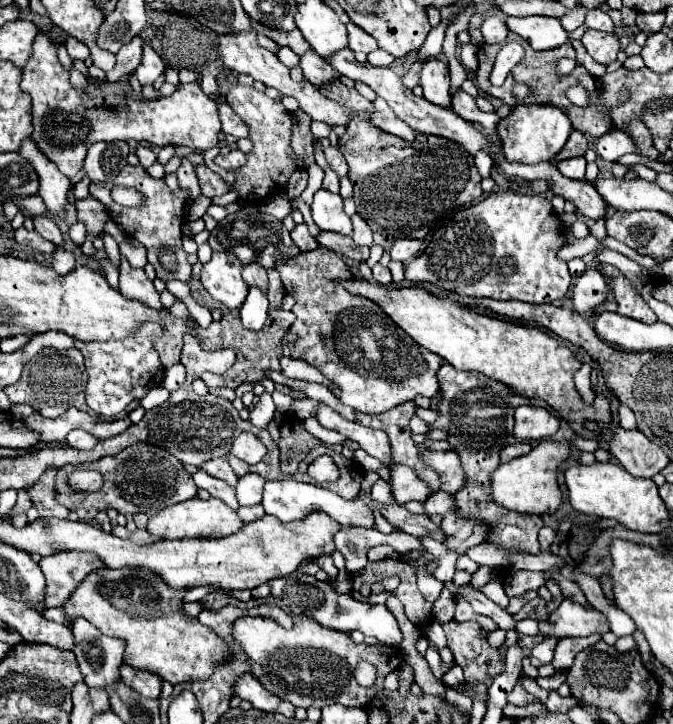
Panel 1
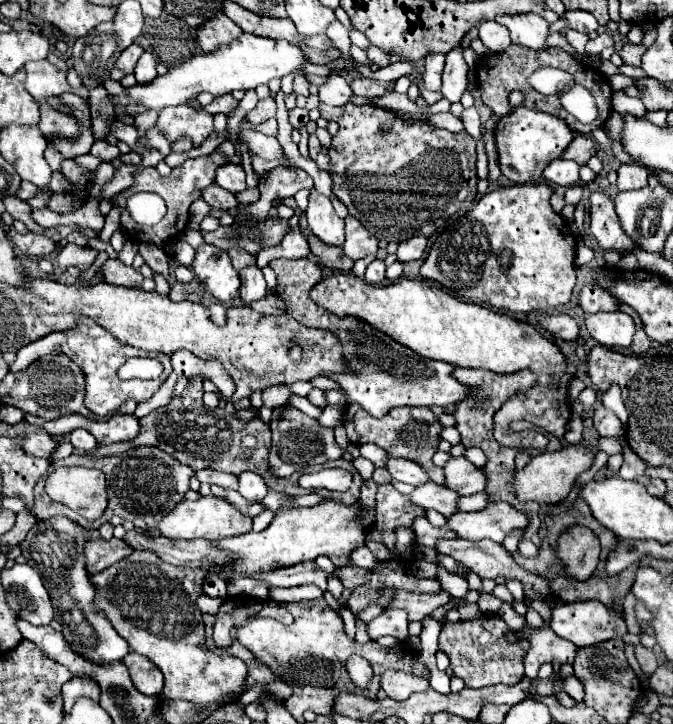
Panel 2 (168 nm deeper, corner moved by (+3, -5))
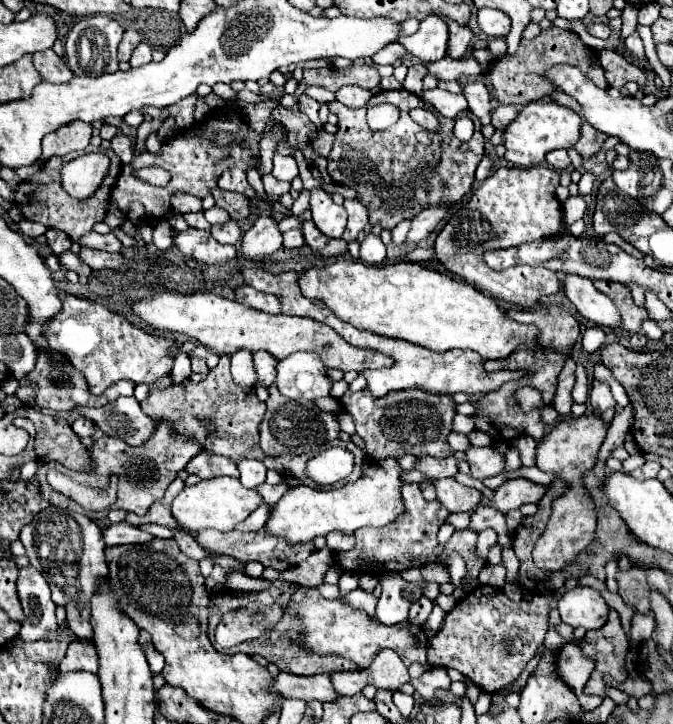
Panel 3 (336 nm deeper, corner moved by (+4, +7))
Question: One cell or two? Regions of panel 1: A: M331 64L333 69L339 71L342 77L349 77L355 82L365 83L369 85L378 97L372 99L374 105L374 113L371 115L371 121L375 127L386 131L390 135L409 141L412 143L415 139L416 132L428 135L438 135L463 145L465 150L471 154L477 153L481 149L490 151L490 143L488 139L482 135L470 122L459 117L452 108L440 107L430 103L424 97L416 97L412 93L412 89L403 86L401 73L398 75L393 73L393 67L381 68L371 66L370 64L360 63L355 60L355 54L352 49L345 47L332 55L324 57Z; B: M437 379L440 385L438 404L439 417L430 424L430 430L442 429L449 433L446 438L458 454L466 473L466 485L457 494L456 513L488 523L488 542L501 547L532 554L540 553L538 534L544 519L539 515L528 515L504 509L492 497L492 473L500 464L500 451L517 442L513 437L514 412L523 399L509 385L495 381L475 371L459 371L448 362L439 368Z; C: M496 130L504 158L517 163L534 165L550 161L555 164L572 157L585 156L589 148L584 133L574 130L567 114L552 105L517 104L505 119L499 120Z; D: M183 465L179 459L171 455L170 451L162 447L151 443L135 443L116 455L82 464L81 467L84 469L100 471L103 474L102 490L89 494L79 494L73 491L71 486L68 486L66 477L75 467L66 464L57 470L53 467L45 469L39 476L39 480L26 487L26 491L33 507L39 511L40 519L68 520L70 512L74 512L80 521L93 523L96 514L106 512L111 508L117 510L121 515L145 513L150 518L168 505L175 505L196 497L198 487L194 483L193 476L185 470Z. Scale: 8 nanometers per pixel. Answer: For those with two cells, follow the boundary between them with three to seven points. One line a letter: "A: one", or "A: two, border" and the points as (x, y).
A: two, border (378, 96), (396, 114), (415, 132)
B: one
C: two, border (573, 129), (568, 134), (564, 145), (552, 157), (552, 161)
D: two, border (56, 470), (53, 480), (54, 499), (70, 511)

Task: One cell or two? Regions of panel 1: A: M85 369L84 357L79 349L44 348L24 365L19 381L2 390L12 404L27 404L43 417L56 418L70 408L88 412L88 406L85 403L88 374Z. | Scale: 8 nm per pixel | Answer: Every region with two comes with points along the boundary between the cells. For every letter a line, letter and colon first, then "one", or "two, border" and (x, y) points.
A: one

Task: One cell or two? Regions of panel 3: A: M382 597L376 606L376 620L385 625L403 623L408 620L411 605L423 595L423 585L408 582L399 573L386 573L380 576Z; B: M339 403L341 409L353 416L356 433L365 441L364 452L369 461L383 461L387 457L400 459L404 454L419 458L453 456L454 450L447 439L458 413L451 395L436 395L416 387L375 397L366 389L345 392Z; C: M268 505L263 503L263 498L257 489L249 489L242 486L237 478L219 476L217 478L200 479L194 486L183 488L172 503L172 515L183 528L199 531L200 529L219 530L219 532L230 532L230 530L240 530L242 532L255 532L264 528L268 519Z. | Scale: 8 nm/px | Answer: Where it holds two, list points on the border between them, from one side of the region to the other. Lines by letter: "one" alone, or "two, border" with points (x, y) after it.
A: one
B: one
C: two, border (264, 503), (243, 519), (236, 528)

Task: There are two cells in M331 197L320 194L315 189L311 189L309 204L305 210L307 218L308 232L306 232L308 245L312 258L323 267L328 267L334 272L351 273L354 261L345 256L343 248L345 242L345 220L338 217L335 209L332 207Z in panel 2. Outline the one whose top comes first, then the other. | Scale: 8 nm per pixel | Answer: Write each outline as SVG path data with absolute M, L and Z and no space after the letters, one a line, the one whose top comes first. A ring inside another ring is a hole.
M311 189L309 204L305 210L307 229L321 242L341 247L345 242L345 220L338 217L330 200L331 197Z
M306 232L312 258L334 272L351 273L354 261L345 256L343 248L321 242L316 235Z

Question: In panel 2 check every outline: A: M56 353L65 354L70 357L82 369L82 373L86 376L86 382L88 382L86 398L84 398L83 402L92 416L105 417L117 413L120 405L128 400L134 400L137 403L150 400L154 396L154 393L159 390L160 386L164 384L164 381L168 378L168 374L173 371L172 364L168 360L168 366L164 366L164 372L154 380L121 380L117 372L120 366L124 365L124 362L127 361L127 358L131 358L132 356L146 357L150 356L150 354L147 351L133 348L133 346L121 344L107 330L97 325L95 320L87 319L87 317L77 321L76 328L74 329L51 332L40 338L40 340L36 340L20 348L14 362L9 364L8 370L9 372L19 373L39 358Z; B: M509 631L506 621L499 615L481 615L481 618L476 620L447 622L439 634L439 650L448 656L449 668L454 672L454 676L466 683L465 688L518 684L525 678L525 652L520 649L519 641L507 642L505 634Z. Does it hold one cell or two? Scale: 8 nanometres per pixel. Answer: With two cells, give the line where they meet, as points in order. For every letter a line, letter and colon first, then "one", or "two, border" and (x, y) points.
A: one
B: one

